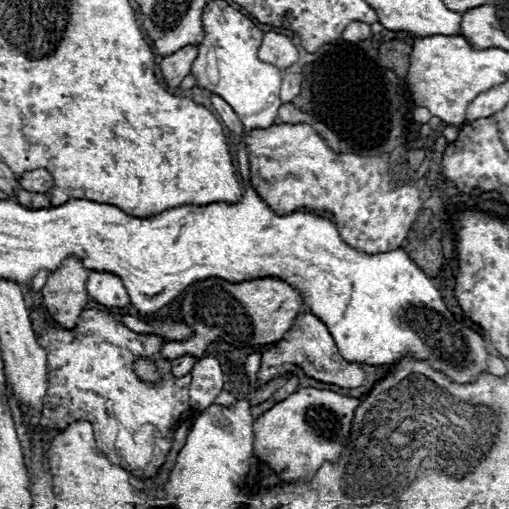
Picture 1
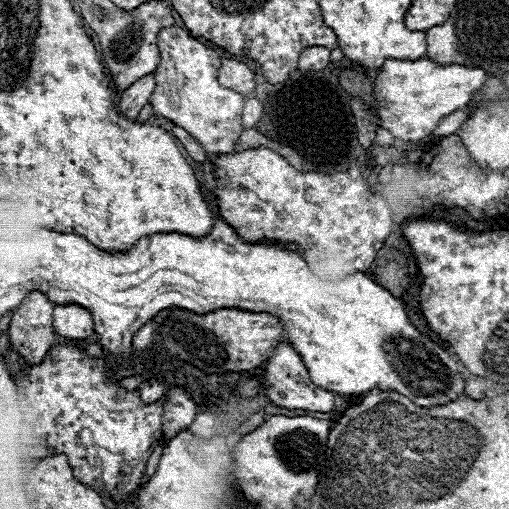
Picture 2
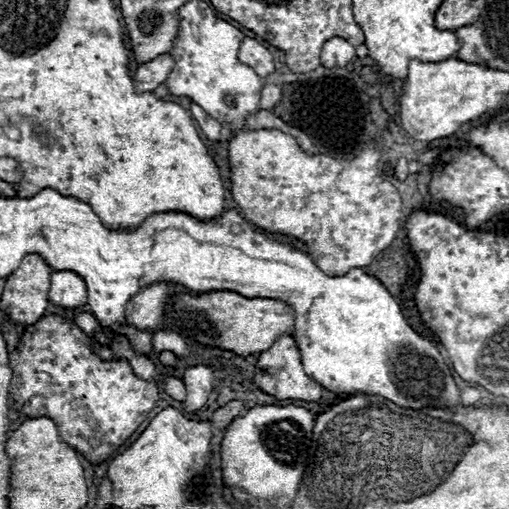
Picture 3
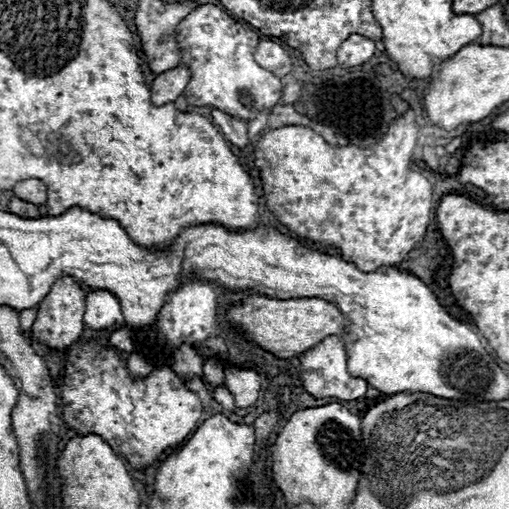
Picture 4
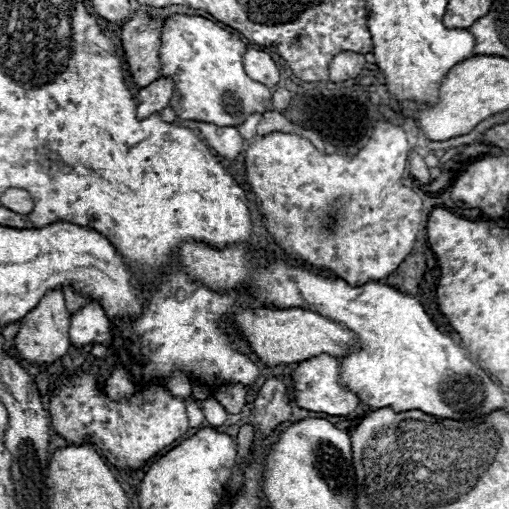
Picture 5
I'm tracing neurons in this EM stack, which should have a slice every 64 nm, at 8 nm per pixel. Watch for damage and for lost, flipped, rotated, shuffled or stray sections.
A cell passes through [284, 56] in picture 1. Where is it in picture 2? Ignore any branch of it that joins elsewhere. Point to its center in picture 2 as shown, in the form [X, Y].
[234, 75]

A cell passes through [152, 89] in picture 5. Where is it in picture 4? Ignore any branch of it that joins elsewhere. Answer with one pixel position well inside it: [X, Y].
[166, 88]

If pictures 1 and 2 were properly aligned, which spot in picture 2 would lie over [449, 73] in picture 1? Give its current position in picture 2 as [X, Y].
[410, 94]

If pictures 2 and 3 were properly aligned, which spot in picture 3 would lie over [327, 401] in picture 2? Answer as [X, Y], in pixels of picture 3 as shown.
[315, 392]

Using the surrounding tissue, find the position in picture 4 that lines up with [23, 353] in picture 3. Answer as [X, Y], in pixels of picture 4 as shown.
[63, 372]

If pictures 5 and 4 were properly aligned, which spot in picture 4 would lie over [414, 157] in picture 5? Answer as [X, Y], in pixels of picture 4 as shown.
[426, 144]

